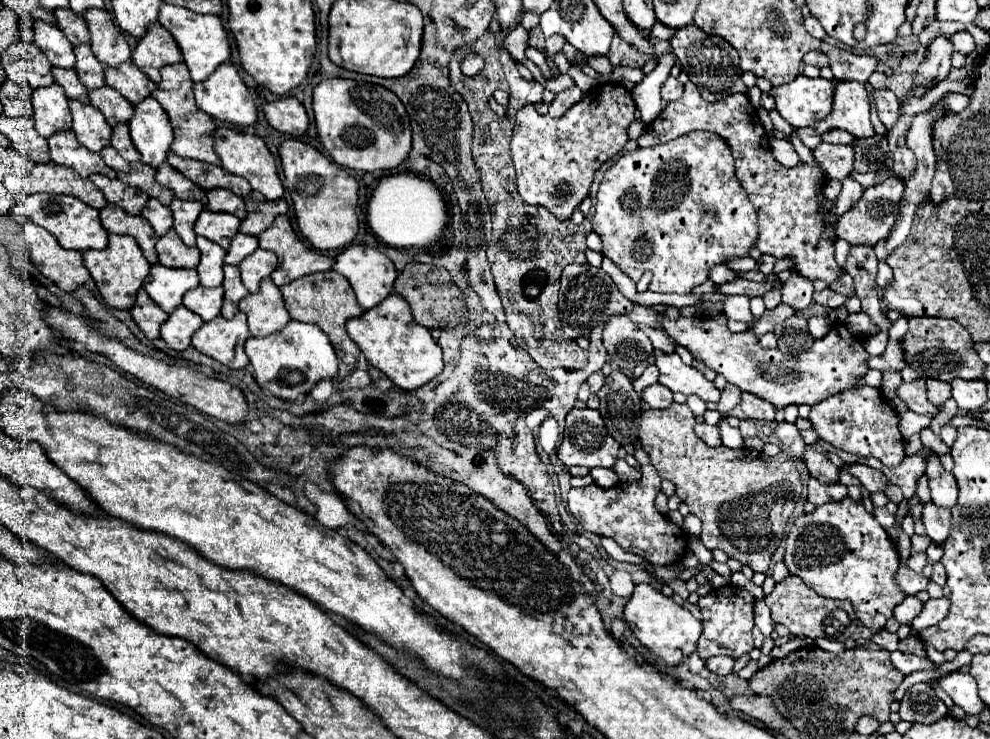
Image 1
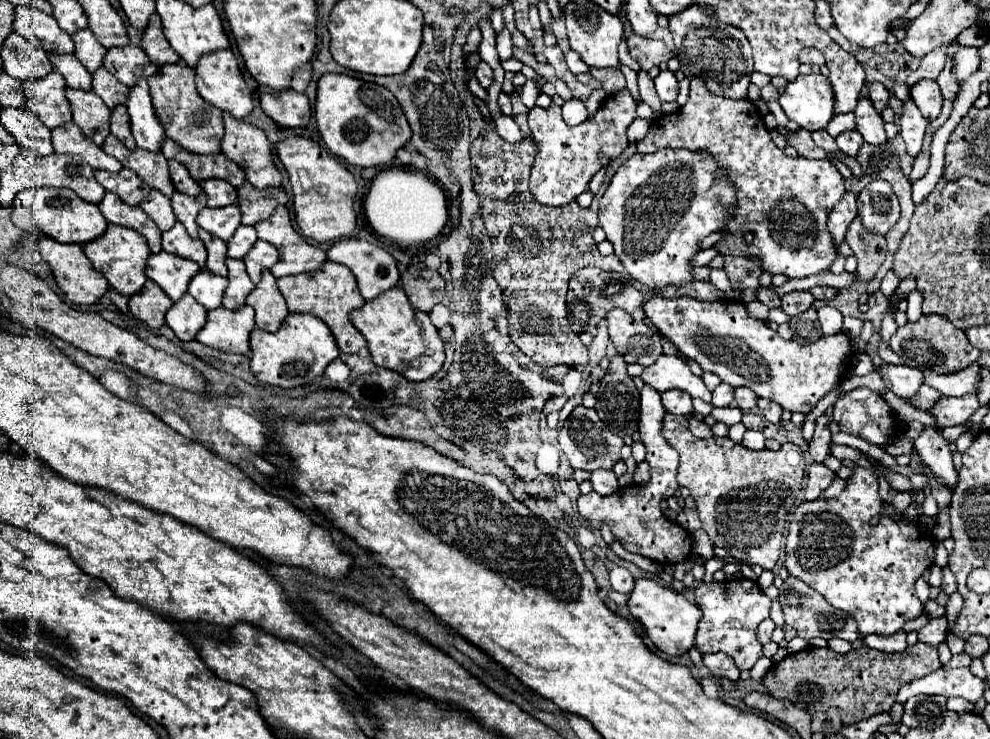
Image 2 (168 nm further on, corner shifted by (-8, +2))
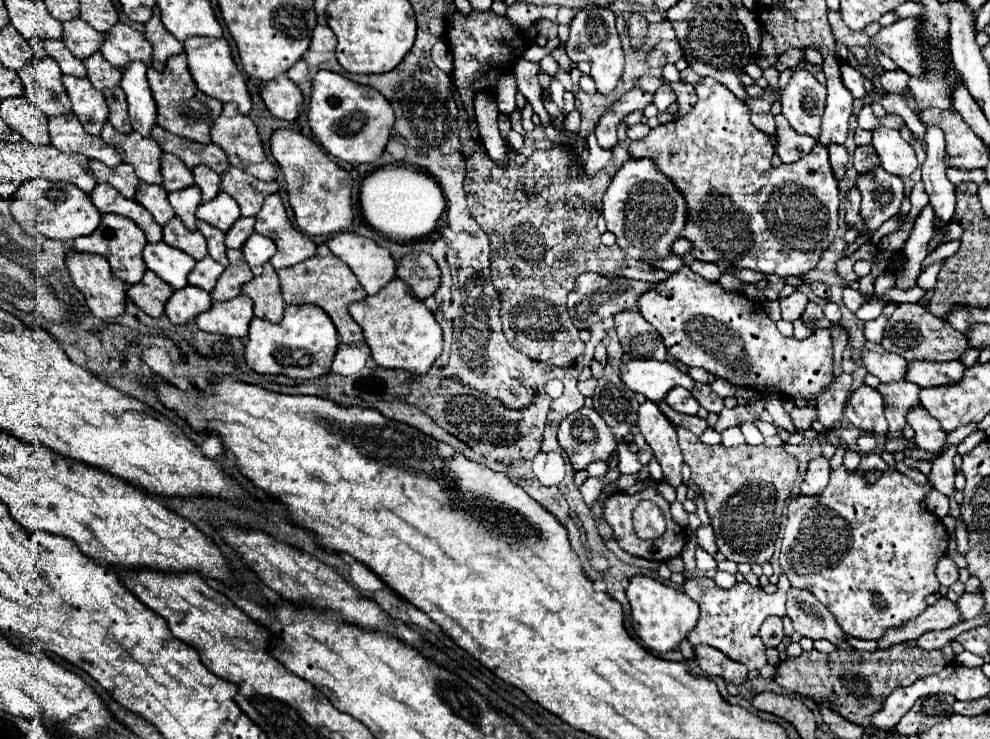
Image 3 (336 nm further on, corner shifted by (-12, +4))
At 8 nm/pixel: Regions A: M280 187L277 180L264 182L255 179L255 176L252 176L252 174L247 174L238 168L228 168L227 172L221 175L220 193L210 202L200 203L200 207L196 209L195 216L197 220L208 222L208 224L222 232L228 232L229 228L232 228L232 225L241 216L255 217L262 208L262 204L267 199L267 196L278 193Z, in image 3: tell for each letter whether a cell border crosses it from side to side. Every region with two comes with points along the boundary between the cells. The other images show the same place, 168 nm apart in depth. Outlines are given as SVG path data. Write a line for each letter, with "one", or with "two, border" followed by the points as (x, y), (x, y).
A: two, border (221, 191), (225, 191), (236, 202), (241, 215)

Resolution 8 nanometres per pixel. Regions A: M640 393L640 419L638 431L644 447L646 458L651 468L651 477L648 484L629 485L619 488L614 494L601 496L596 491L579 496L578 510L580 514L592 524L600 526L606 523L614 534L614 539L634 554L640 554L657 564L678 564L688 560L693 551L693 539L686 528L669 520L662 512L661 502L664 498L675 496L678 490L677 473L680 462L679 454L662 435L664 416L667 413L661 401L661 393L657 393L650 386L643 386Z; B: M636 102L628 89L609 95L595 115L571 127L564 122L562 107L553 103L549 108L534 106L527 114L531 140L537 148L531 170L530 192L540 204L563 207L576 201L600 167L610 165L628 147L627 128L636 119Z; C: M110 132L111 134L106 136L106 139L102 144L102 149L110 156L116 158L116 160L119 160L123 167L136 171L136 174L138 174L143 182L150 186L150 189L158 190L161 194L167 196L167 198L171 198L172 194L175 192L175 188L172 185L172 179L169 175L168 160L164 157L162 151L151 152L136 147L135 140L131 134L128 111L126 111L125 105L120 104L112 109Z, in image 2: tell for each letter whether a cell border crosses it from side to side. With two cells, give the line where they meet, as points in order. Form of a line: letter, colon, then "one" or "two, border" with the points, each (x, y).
A: one
B: one
C: two, border (111, 132), (129, 148), (135, 147)

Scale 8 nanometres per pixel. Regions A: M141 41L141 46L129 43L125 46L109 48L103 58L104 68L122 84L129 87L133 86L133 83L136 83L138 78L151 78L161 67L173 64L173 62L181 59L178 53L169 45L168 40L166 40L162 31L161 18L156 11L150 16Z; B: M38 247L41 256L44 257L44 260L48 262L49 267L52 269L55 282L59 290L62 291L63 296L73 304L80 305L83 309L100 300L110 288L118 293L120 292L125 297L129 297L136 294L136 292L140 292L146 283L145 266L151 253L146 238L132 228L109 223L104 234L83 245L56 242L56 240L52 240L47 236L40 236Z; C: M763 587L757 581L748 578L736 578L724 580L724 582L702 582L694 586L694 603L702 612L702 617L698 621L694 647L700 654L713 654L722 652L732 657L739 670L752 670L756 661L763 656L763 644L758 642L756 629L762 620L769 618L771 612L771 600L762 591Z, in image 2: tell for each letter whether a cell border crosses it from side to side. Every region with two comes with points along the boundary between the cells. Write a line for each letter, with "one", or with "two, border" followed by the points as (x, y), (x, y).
A: two, border (141, 46), (147, 58), (158, 69)
B: two, border (82, 245), (83, 253), (103, 275), (110, 287)
C: one

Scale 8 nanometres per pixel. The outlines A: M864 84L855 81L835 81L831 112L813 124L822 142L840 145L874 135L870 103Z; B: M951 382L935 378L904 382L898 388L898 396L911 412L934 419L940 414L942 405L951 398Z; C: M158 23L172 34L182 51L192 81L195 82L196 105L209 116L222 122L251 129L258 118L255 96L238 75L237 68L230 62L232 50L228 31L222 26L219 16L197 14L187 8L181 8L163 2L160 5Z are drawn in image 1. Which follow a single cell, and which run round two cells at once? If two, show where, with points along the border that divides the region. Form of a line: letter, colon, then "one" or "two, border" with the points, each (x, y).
A: two, border (821, 135), (828, 129), (838, 128), (847, 131), (856, 139)
B: two, border (925, 379), (927, 397), (941, 407)
C: two, border (229, 62), (224, 62), (206, 79), (195, 83)

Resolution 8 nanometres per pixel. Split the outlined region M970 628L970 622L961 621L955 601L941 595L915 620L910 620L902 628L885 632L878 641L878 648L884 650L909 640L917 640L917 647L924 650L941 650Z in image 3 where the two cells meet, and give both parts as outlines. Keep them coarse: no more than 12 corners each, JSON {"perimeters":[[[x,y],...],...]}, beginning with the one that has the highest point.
{"perimeters":[[[941,595],[902,628],[885,632],[884,650],[960,622],[955,601]],[[961,621],[948,629],[927,632],[917,639],[917,647],[941,650],[956,636],[971,630]]]}

